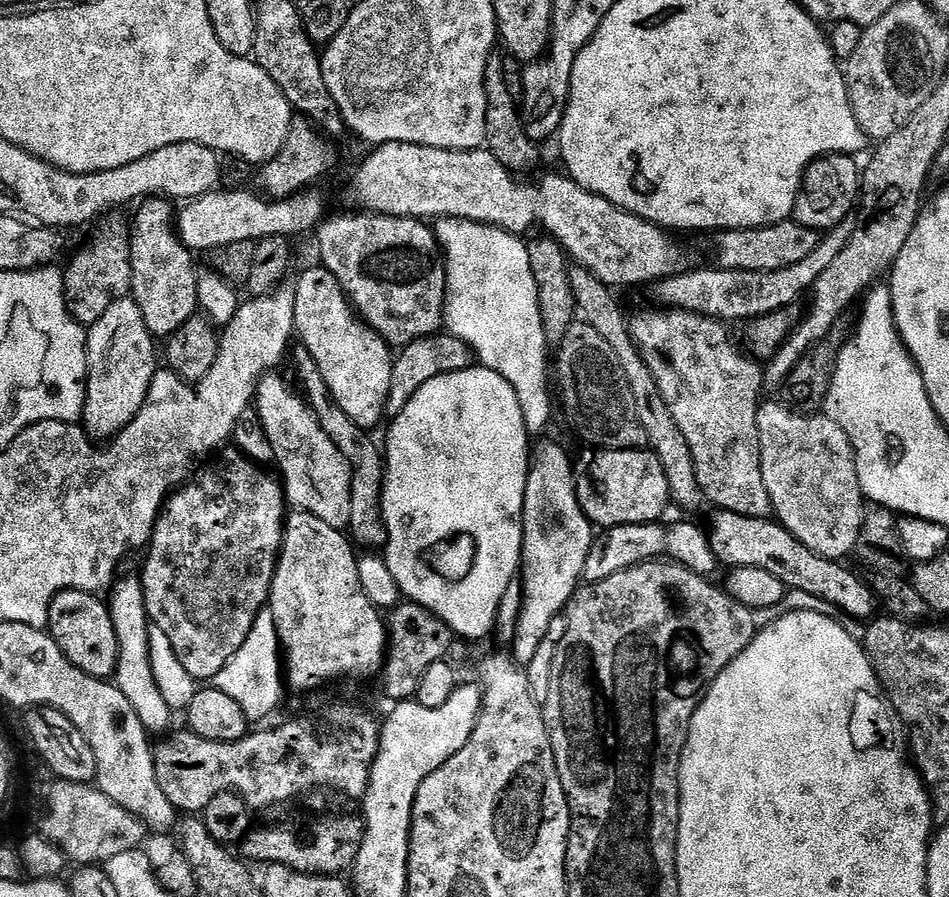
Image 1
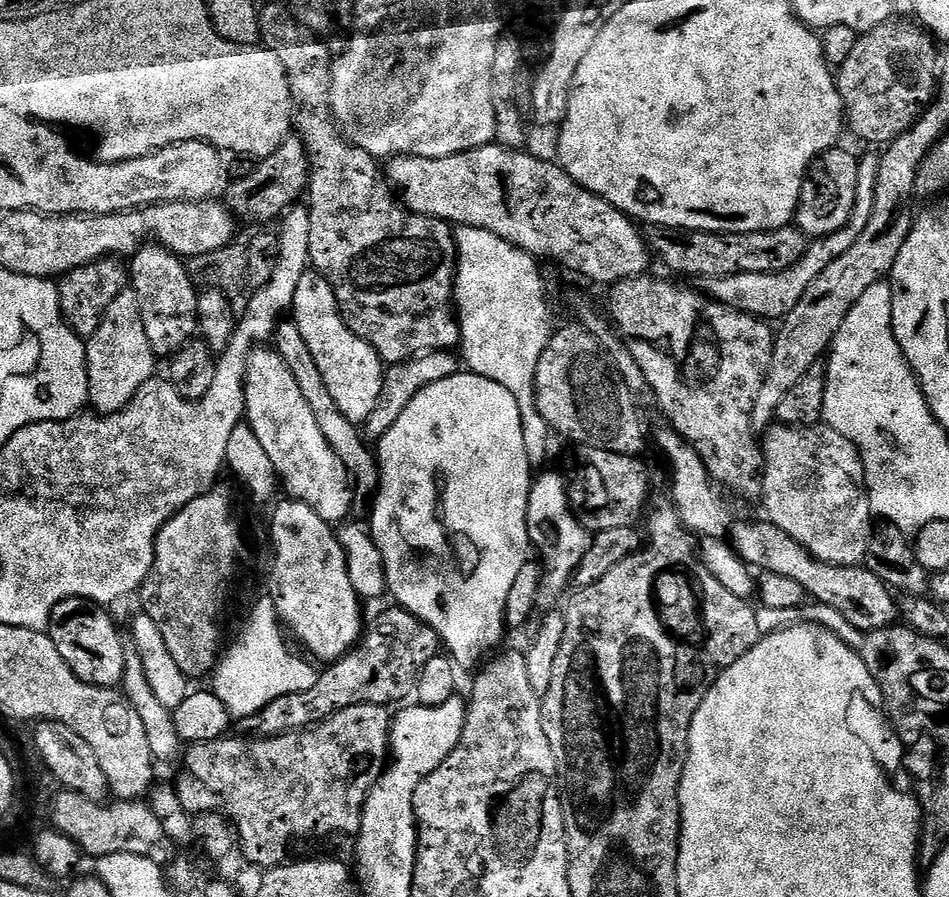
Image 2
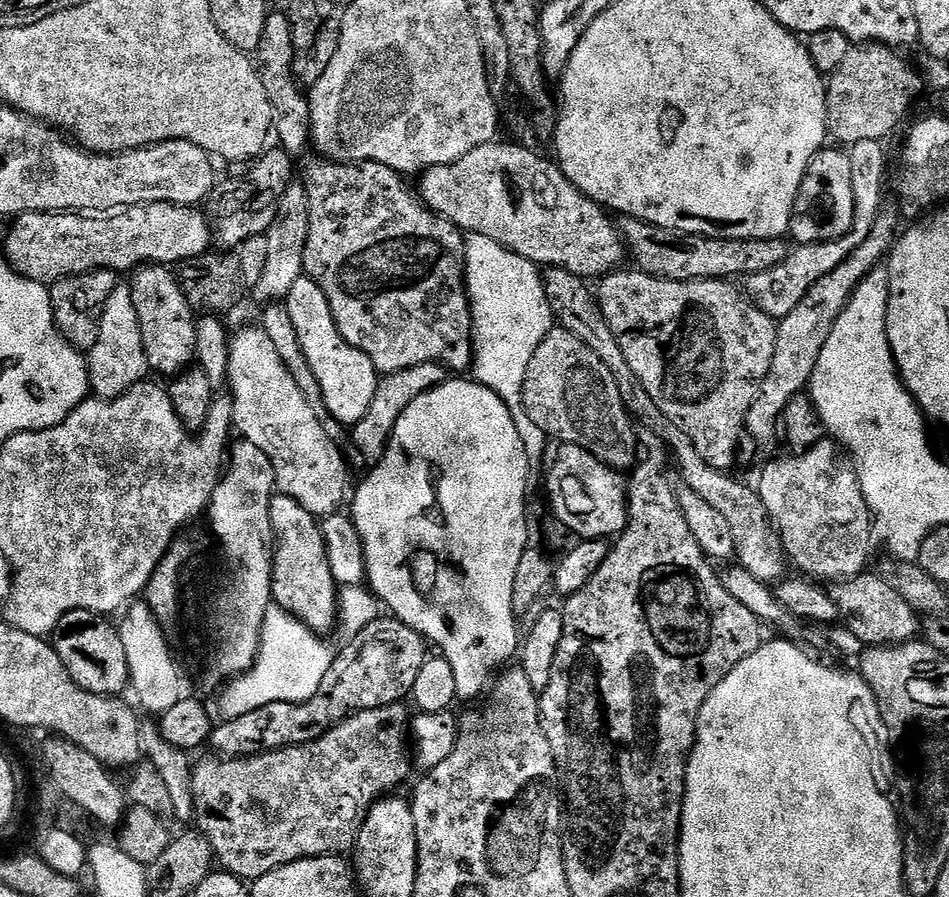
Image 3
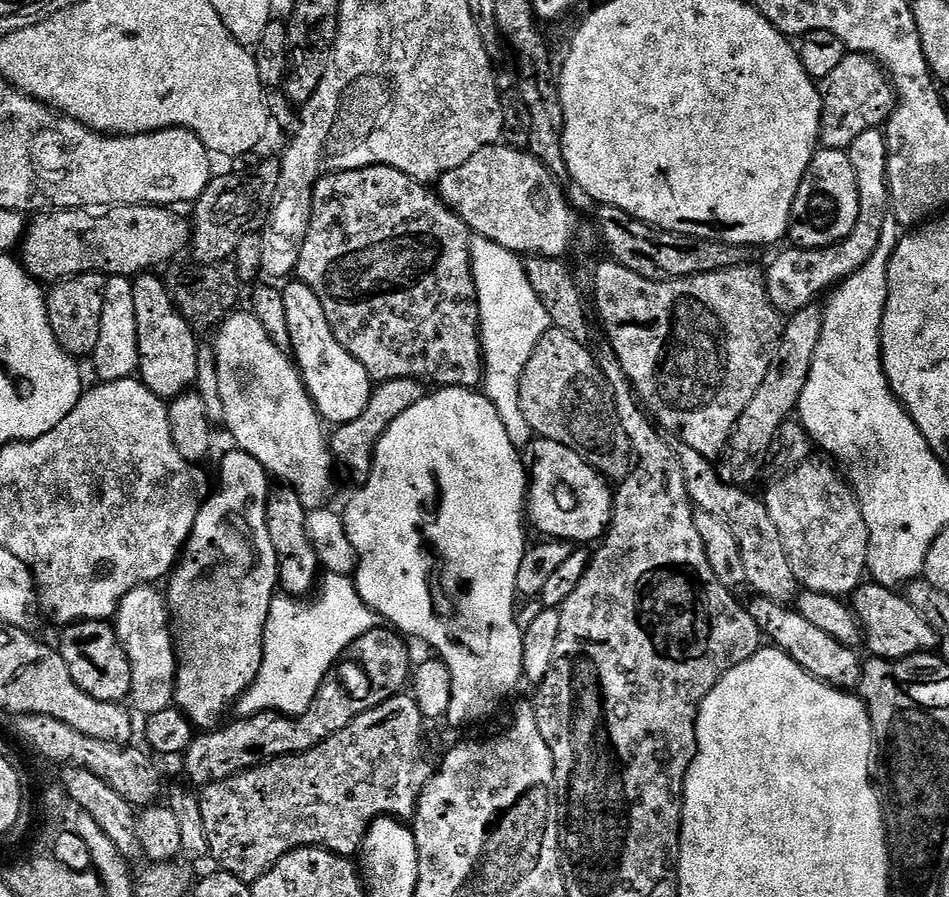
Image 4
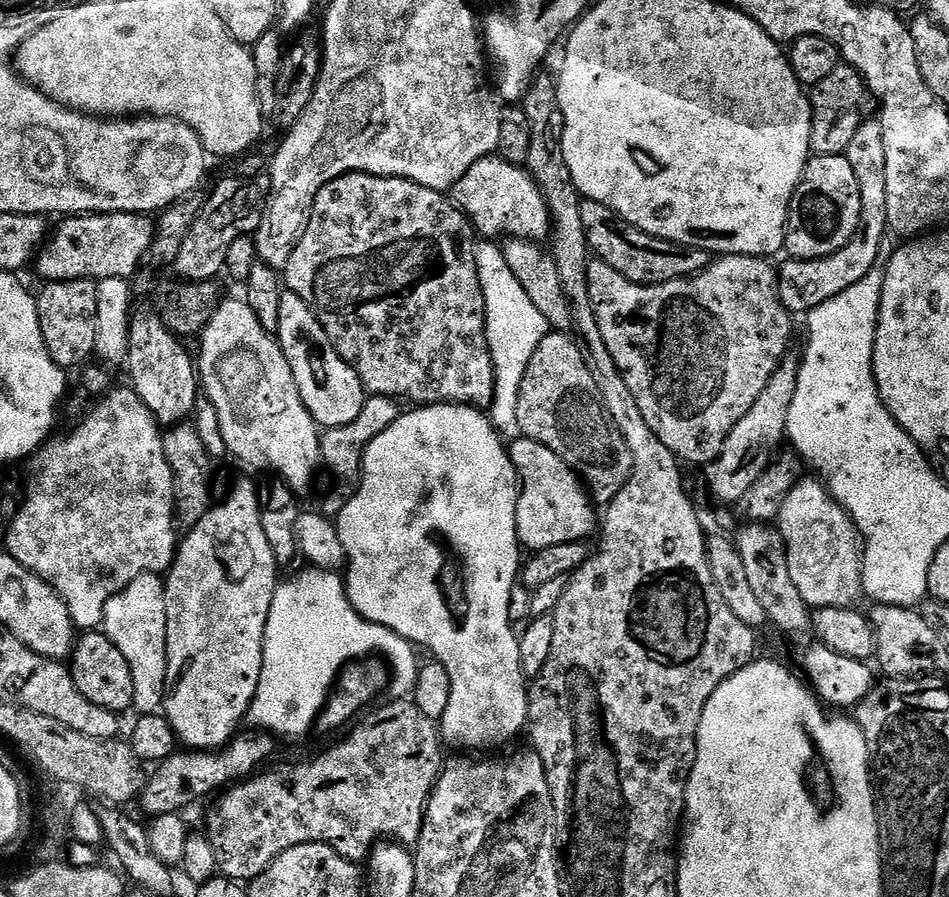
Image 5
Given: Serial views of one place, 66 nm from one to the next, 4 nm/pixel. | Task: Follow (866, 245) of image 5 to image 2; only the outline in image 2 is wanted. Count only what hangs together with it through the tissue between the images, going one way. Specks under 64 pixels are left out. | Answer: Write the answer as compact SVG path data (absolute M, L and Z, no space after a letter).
M858 198L854 202L854 210L842 226L842 230L834 230L834 234L813 239L808 245L806 254L798 258L789 268L783 268L781 272L755 272L754 274L734 274L733 276L709 276L703 281L702 291L704 295L711 296L719 304L730 306L739 312L745 312L751 316L759 316L765 322L783 321L785 316L802 302L802 294L806 294L810 284L818 278L826 266L830 266L836 258L839 258L850 250L854 242L858 241L866 224L870 222L872 201L868 198Z

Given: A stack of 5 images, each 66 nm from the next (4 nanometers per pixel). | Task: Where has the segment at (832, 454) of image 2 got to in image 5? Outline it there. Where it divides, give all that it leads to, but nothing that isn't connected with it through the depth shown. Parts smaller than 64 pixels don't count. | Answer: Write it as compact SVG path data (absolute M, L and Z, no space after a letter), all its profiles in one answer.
M801 478L788 491L778 517L790 578L809 609L853 607L862 596L862 544L856 526L819 479L808 479Z

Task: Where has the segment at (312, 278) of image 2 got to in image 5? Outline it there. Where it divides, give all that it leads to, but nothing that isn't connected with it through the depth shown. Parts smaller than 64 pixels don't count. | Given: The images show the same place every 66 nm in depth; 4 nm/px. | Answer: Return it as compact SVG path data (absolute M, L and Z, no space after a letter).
M287 290L282 292L282 302L278 302L278 330L274 335L284 351L286 362L290 362L298 394L302 394L302 402L317 425L327 430L354 422L366 399L362 382L354 369L328 343L328 335L324 333L320 320L312 307L298 298L298 294Z

